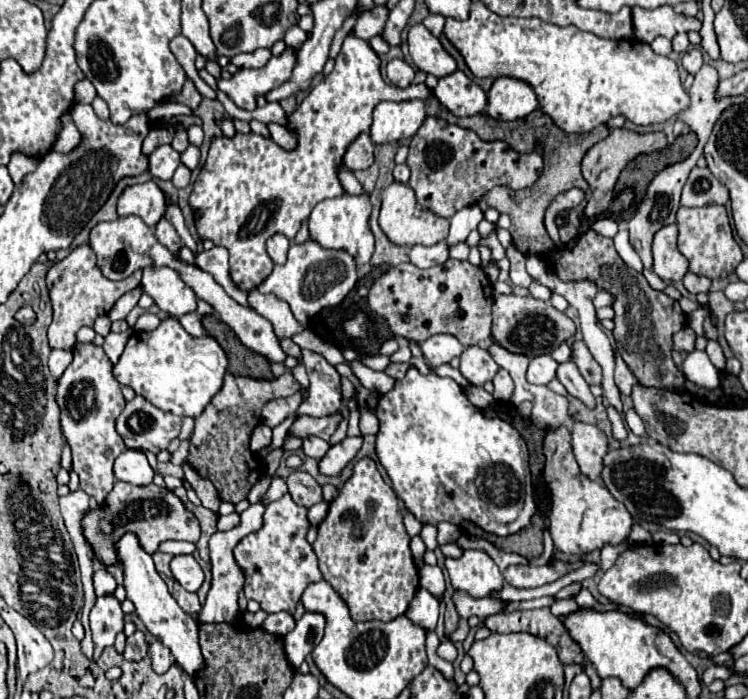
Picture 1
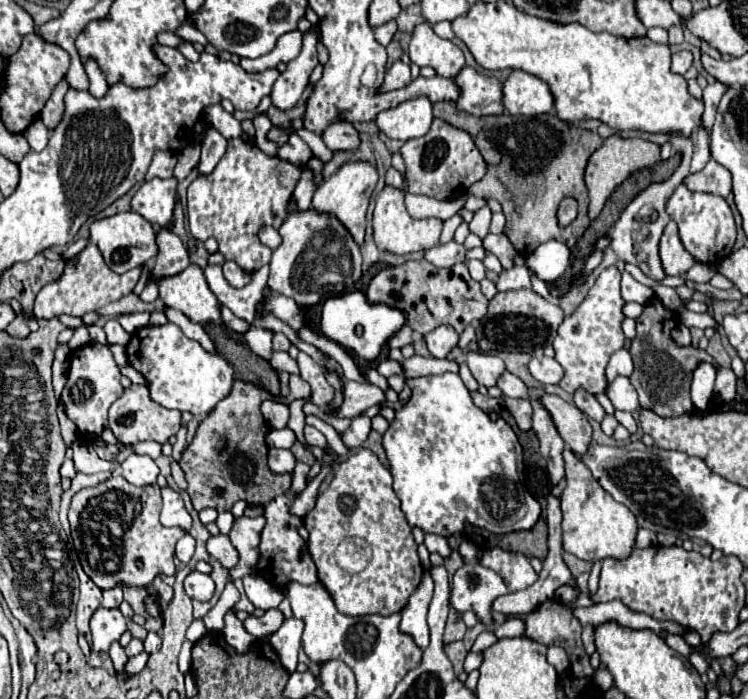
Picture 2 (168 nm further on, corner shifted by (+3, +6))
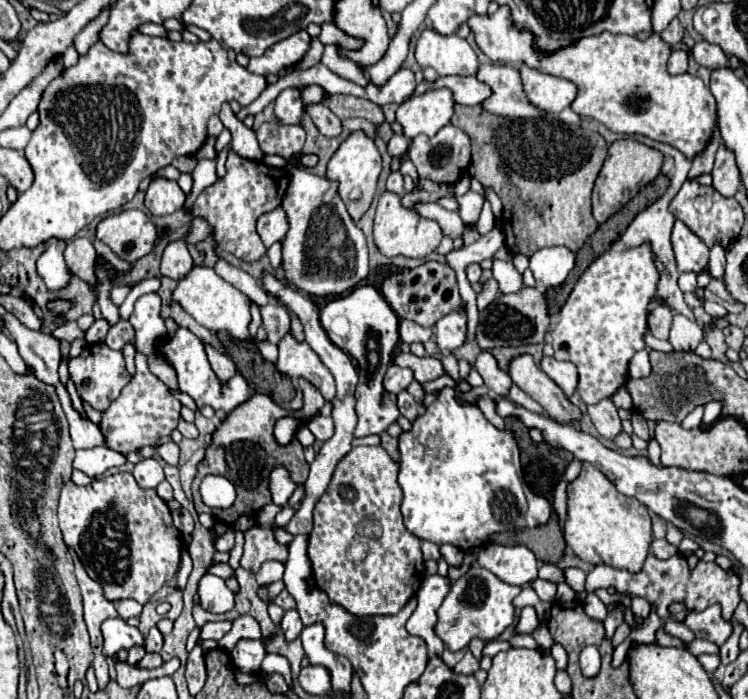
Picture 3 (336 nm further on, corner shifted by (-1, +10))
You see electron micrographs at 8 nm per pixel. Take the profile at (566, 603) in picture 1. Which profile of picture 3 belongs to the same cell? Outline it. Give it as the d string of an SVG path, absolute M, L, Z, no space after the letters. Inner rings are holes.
M710 605L704 611L692 611L684 621L696 637L716 643L718 647L730 637L730 621L724 621L718 613L718 605Z

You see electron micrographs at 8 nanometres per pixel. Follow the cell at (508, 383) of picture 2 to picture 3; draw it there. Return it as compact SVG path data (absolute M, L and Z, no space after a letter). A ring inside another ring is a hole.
M516 385L510 387L510 395L508 395L508 397L510 397L516 405L520 405L520 407L532 411L532 413L538 413L538 415L544 413L544 407L542 407L538 401L534 401L528 393L524 393L520 387L516 387Z

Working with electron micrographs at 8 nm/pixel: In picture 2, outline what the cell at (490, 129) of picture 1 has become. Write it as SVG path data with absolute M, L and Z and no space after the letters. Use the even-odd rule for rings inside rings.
M438 101L432 105L434 117L448 121L458 129L466 129L482 157L488 161L488 173L474 183L468 193L476 197L496 199L506 215L504 233L512 241L514 249L526 257L540 243L556 239L574 247L578 237L590 225L586 215L588 191L584 185L584 167L588 157L602 145L602 137L594 131L566 123L552 113L522 117L522 115L488 115L474 117L458 111L452 101ZM562 197L574 197L578 201L578 217L572 225L560 229L556 223L556 209Z

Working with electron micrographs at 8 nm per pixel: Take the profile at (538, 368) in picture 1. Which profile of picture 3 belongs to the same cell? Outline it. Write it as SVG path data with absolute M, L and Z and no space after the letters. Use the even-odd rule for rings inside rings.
M544 357L540 369L566 393L566 397L572 397L578 381L576 365L572 365L570 361L556 361L554 357Z

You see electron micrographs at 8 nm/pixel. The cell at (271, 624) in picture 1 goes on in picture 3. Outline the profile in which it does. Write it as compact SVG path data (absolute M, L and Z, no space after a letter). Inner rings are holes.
M242 615L232 623L232 629L218 641L218 647L232 651L238 641L242 641L242 639L260 639L260 637L262 637L260 625L250 615Z

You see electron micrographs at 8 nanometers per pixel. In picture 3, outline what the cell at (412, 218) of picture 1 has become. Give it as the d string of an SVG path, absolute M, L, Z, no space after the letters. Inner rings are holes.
M388 191L382 193L376 207L376 217L374 217L374 243L380 253L384 253L386 257L396 257L396 255L414 257L414 259L426 257L440 245L442 237L444 235L436 221L424 219L412 209L404 209L398 195L388 193Z

